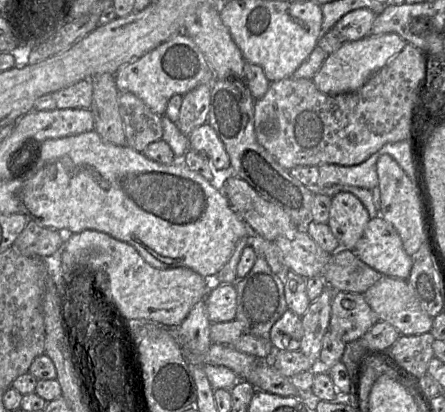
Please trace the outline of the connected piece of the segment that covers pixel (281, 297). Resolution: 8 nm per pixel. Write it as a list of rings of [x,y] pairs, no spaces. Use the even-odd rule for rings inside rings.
[[[258,255],[249,273],[236,280],[234,286],[237,292],[235,320],[242,324],[244,333],[269,338],[274,323],[288,310],[283,275],[273,272],[265,258]]]

